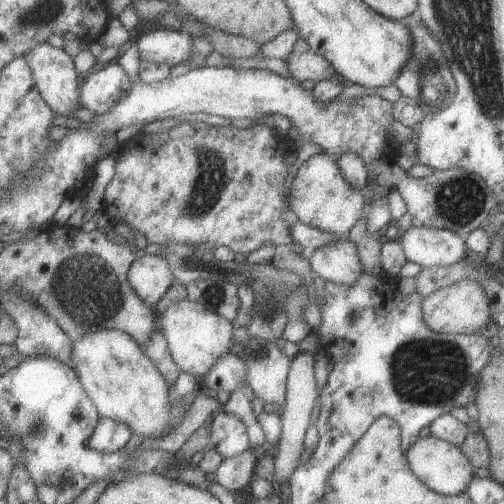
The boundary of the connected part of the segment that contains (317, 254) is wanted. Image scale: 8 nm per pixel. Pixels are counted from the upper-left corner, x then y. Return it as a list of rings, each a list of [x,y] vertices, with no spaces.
[[[348,238],[317,248],[309,260],[319,277],[343,286],[355,286],[366,273],[357,244]]]

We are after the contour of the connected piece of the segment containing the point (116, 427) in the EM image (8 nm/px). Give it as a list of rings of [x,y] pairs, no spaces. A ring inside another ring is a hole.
[[[102,417],[98,429],[95,430],[94,436],[90,440],[90,445],[99,452],[111,454],[123,450],[133,436],[133,430],[129,424],[119,422],[109,417]]]

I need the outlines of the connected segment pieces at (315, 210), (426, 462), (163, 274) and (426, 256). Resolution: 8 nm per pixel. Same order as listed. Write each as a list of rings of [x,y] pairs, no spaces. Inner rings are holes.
[[[329,153],[311,155],[298,169],[289,192],[290,208],[301,222],[347,237],[365,215],[366,195],[344,177],[338,159]]]
[[[433,435],[419,438],[415,446],[411,446],[407,453],[411,468],[415,474],[423,479],[435,492],[444,495],[458,495],[467,492],[475,478],[476,469],[470,458],[463,452],[462,447],[455,443],[437,438]]]
[[[144,255],[131,266],[131,286],[149,306],[154,308],[169,292],[175,280],[177,278],[171,270],[171,264],[162,255]]]
[[[413,226],[401,235],[408,260],[422,268],[453,266],[470,253],[465,237],[449,229]]]

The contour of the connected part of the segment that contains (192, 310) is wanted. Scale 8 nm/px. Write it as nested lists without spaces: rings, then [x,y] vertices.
[[[189,299],[173,302],[165,314],[158,315],[156,328],[165,332],[169,350],[182,370],[194,374],[201,381],[211,374],[217,362],[234,352],[235,322]]]

